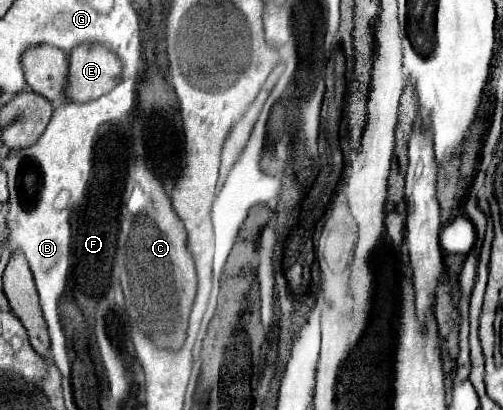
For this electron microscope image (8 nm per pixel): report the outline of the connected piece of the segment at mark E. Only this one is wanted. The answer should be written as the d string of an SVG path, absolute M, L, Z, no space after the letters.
M85 43L69 55L69 75L65 87L67 101L93 101L109 93L121 75L119 59L103 45Z

